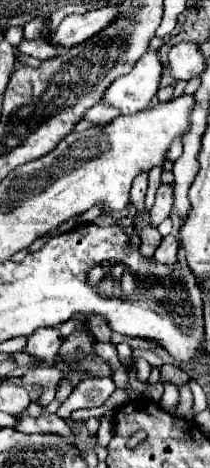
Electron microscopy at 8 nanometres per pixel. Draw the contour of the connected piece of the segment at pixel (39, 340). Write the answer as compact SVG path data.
M43 327L39 331L35 331L35 335L29 337L27 341L27 351L31 355L37 355L37 357L43 357L45 363L43 367L51 365L53 363L53 357L55 353L59 351L59 343L63 343L63 335L59 329L55 327Z

